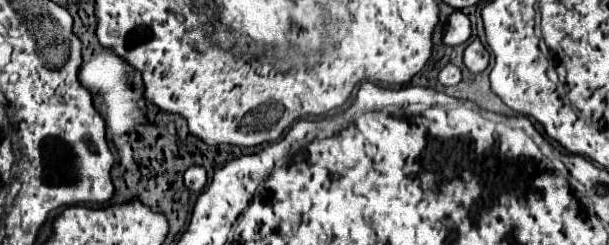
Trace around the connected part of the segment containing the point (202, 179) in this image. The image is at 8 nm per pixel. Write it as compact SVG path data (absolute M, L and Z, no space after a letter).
M198 165L186 169L184 183L186 183L186 187L190 191L202 191L202 187L206 185L206 171L202 167L198 167Z

